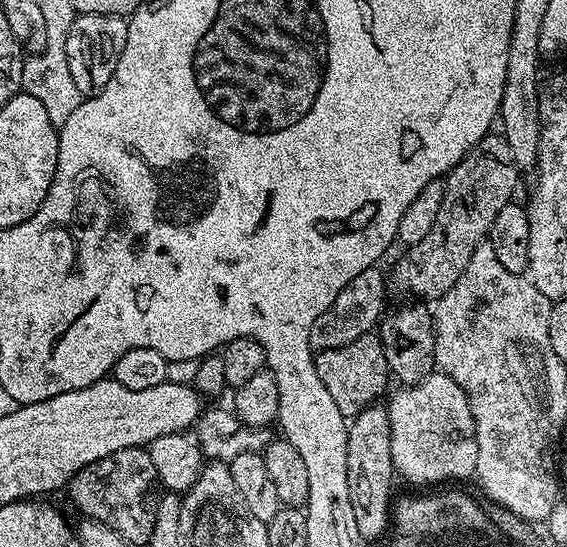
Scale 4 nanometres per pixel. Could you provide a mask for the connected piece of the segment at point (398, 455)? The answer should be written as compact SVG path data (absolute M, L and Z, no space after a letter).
M434 370L432 375L428 375L423 381L419 381L410 387L402 386L401 391L397 391L393 395L393 400L387 403L389 413L389 424L391 425L391 457L393 458L393 470L398 476L401 475L409 483L437 483L433 485L441 485L444 479L465 479L474 474L477 470L477 458L479 457L479 445L477 444L477 434L475 433L475 421L471 417L471 409L467 401L467 393L463 393L463 389L459 389L459 385L455 385L455 381L451 381L451 377L447 377L443 372Z

